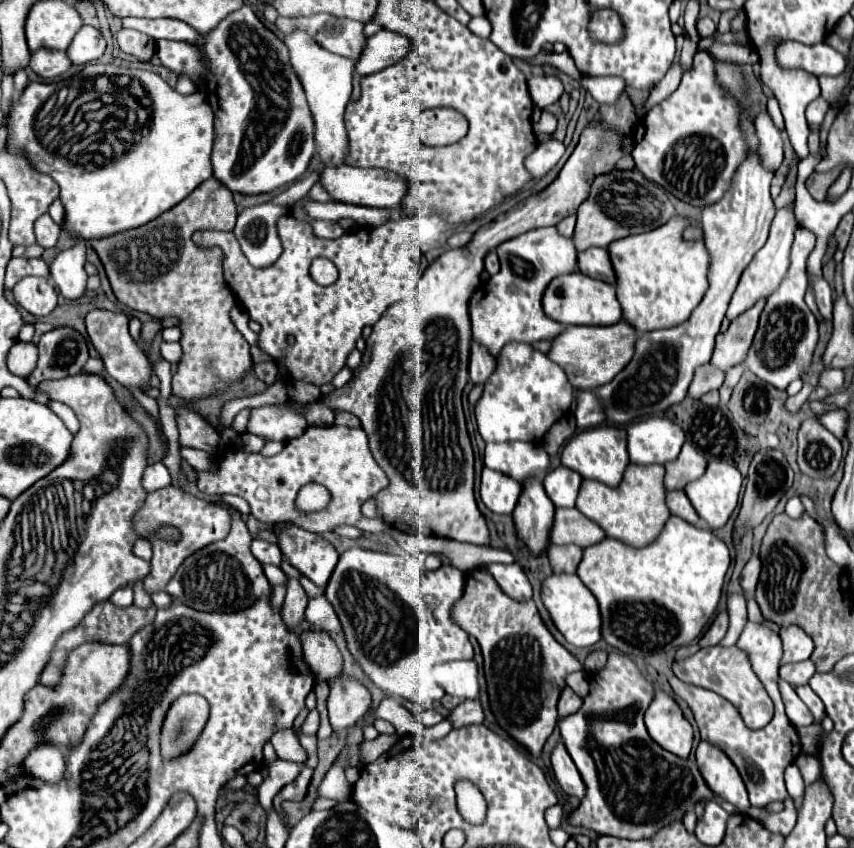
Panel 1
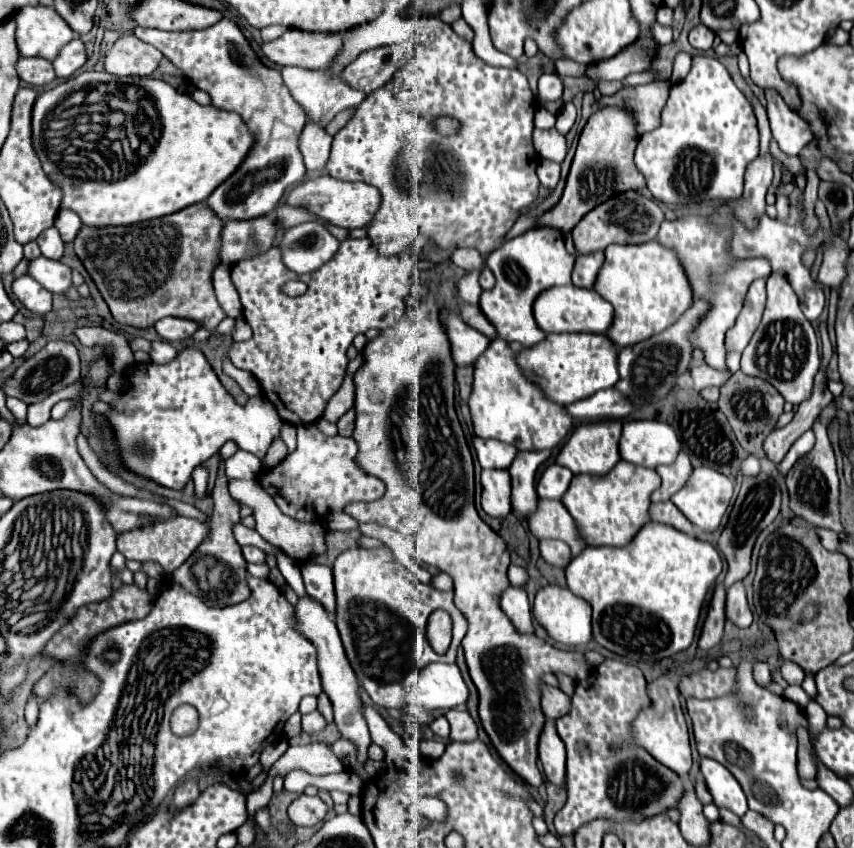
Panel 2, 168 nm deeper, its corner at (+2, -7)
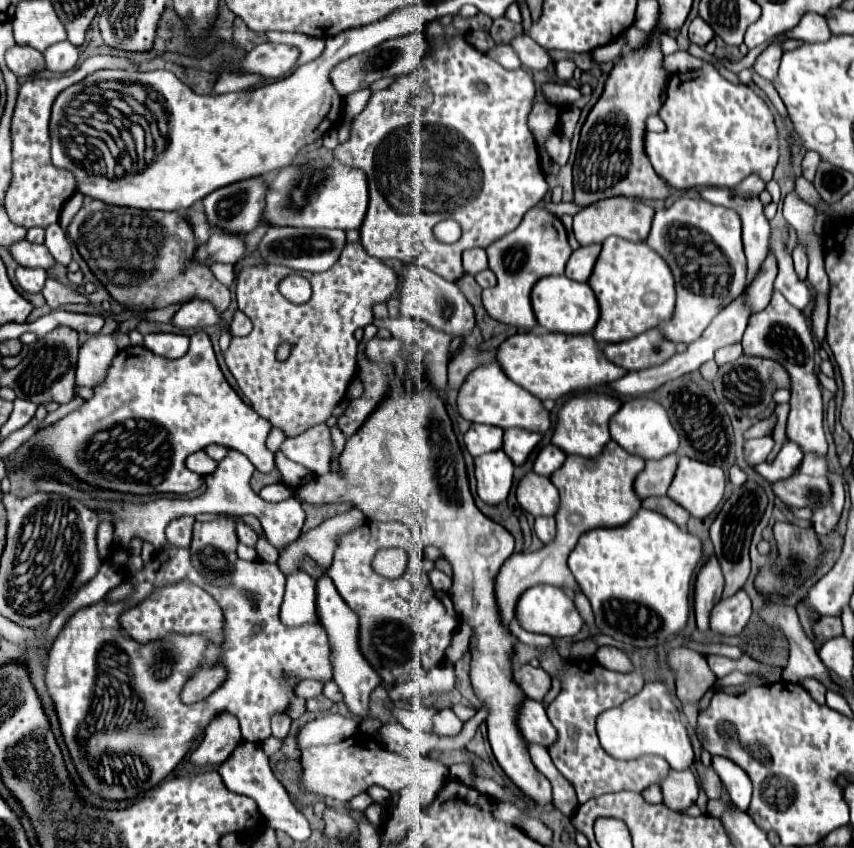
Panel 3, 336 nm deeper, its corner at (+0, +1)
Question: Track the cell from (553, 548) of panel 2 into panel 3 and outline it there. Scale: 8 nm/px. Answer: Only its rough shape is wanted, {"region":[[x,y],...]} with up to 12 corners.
{"region":[[535,518],[535,534],[543,544],[553,542],[555,518]]}

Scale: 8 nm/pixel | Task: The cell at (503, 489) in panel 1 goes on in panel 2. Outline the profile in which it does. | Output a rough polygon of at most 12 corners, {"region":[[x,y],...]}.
{"region":[[507,470],[481,472],[481,508],[493,518],[511,512]]}

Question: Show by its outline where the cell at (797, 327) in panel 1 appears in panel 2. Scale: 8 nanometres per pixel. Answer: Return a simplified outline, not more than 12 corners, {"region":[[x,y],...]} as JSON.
{"region":[[783,274],[767,278],[763,320],[741,370],[797,408],[821,358]]}

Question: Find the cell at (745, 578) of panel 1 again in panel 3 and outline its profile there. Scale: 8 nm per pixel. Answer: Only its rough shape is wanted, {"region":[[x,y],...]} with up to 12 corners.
{"region":[[745,590],[721,598],[711,610],[711,630],[739,634],[751,616]]}

